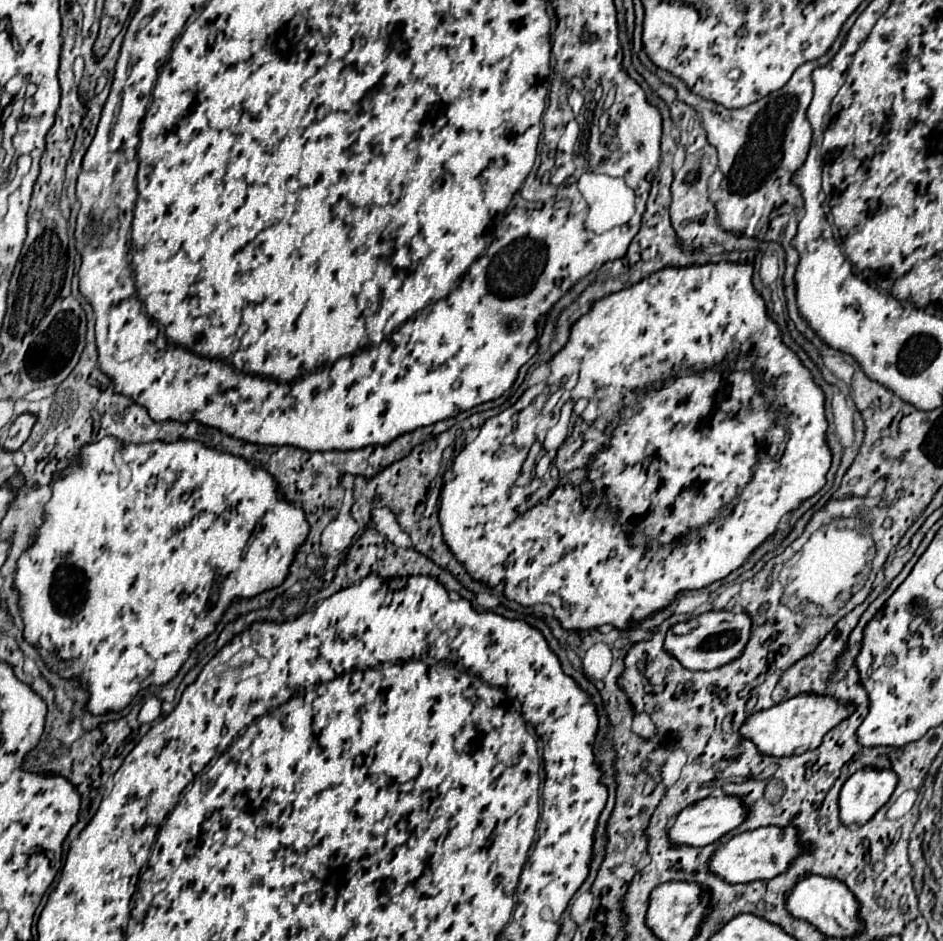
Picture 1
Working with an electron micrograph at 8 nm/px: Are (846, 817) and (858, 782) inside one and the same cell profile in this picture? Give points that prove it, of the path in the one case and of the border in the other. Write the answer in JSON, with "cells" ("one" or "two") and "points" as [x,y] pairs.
{"cells":"one","points":[[848,800]]}

